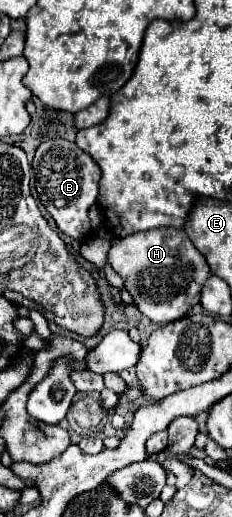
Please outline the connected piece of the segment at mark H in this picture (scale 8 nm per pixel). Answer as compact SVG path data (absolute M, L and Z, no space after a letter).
M150 229L114 239L110 241L108 261L124 279L124 287L130 291L134 305L152 323L172 323L184 317L200 303L200 291L210 277L204 255L192 245L184 231L176 229Z

